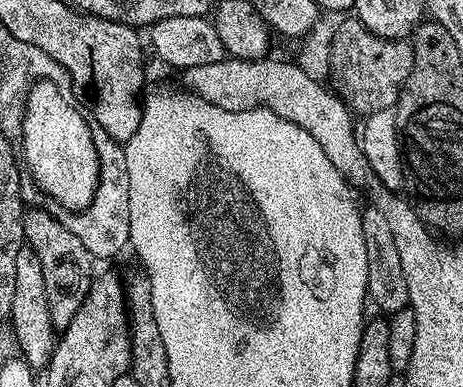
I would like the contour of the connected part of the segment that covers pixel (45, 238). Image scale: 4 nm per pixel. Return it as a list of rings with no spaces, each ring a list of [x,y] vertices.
[[[29,207],[24,210],[23,235],[26,242],[39,255],[39,263],[43,266],[43,287],[47,287],[47,311],[51,311],[51,323],[54,330],[63,331],[75,319],[75,311],[83,303],[95,276],[94,258],[90,257],[83,242],[48,208]]]

